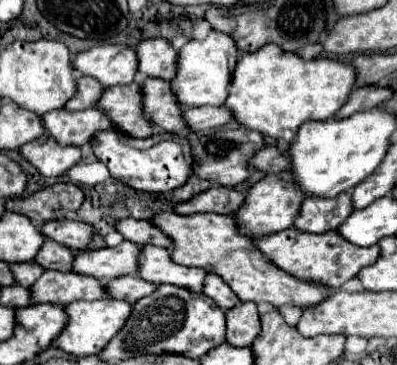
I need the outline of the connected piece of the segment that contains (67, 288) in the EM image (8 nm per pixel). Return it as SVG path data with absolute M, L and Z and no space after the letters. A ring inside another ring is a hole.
M46 270L32 286L30 300L34 304L60 304L66 306L76 300L100 300L106 290L100 280L92 276L78 276L72 272Z

